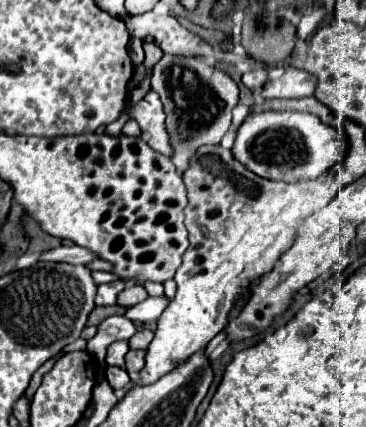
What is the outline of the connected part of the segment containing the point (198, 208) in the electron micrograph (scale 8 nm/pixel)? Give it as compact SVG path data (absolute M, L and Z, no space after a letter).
M221 145L197 151L189 169L183 173L183 181L189 199L185 225L191 245L183 253L183 263L175 273L177 295L157 319L155 337L147 347L145 367L139 379L125 391L155 383L191 355L205 349L209 341L227 327L233 305L249 293L249 285L273 269L277 253L293 241L297 225L301 225L313 209L327 205L339 191L339 181L331 171L319 179L293 185L265 181L241 167L239 161L233 161L231 151Z

